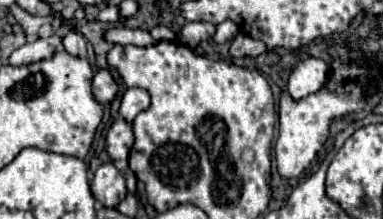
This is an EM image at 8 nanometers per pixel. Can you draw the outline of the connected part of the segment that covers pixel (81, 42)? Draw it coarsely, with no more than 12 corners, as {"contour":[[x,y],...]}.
{"contour":[[68,32],[62,46],[68,54],[86,58],[86,40]]}

